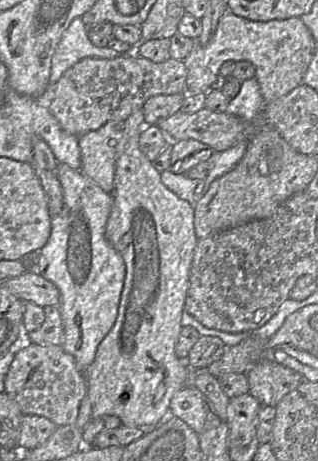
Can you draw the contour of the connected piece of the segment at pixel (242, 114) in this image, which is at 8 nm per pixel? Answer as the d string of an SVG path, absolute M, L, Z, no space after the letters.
M254 77L241 82L238 94L230 100L225 112L236 116L243 123L252 124L262 107L263 97Z

